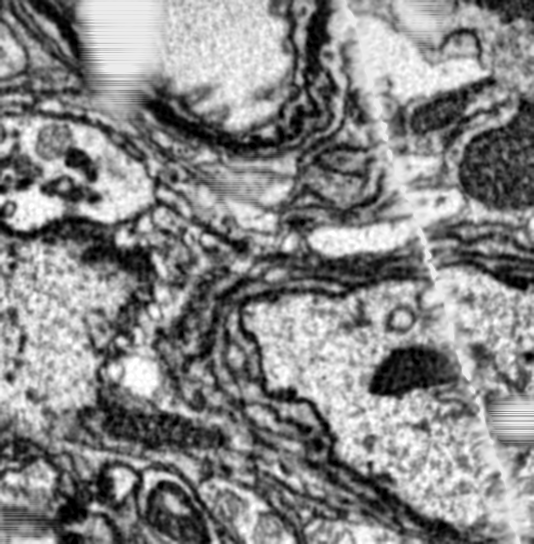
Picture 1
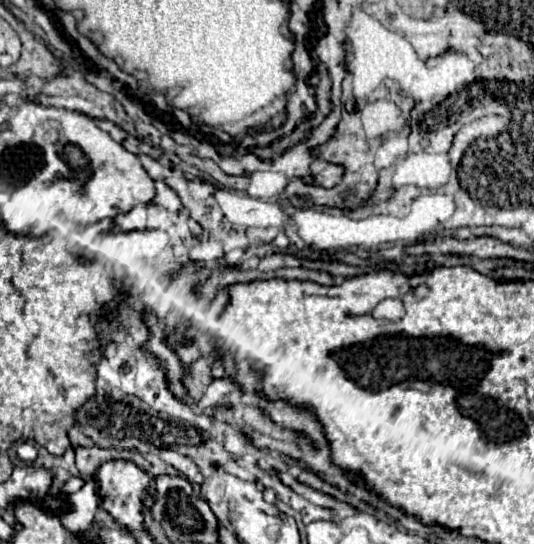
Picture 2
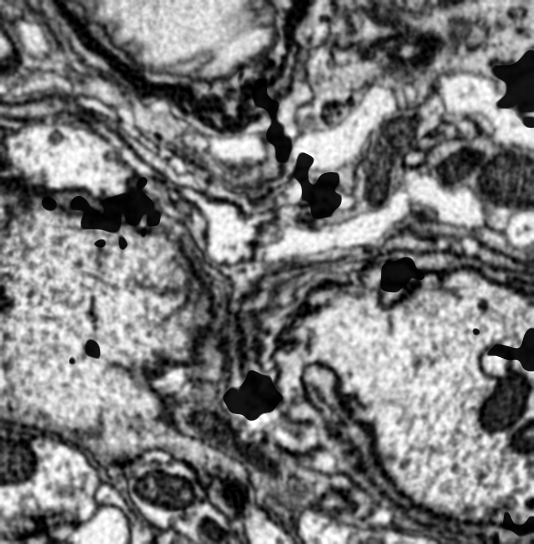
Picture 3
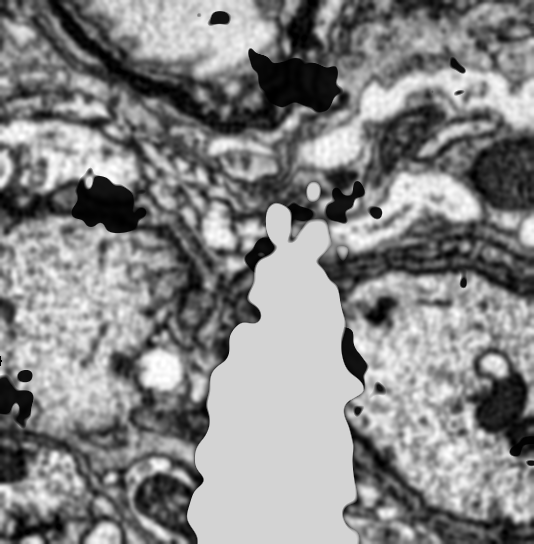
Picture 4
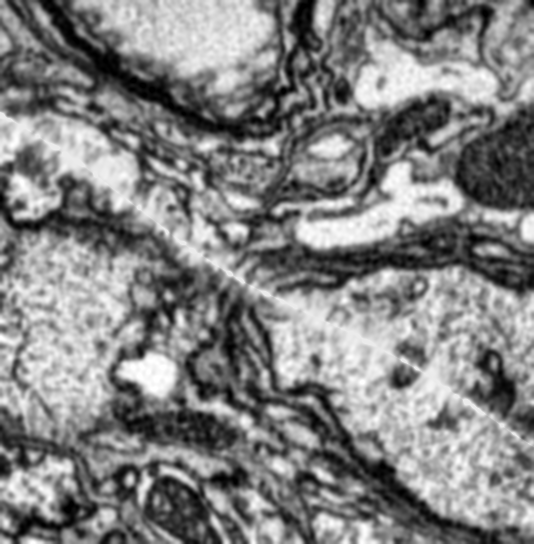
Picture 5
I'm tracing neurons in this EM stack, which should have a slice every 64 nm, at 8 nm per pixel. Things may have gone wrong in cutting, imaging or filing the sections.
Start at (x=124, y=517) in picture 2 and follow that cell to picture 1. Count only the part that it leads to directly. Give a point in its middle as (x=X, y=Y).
(x=119, y=482)

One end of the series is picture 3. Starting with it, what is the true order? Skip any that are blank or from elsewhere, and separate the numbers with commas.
3, 4, 5, 1, 2

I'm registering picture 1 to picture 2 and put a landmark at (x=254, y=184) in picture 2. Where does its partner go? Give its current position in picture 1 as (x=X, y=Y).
(x=263, y=194)

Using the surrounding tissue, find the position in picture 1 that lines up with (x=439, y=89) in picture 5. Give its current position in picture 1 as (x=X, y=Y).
(x=444, y=87)

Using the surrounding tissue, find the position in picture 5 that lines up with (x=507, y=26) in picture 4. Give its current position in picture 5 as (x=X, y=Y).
(x=500, y=22)

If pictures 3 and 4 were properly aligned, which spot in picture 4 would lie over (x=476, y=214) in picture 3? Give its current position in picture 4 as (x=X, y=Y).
(x=485, y=213)

